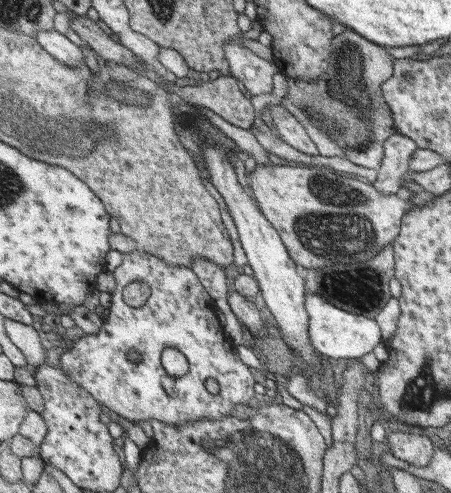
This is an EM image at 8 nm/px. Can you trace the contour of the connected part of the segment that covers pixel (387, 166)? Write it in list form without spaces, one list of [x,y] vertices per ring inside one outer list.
[[[393,134],[383,143],[383,157],[376,169],[376,179],[373,185],[379,192],[396,194],[401,187],[401,178],[408,173],[409,159],[416,151],[416,145],[401,134]]]

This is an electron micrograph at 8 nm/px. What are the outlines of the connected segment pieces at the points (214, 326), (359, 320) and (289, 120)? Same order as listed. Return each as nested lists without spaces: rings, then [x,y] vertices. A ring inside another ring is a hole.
[[[131,251],[123,253],[123,259],[113,269],[115,289],[111,291],[107,316],[102,319],[101,326],[95,334],[83,334],[72,343],[72,348],[61,354],[59,363],[61,371],[85,389],[105,410],[111,410],[124,419],[138,424],[139,420],[155,419],[163,423],[191,423],[195,419],[221,419],[233,413],[236,404],[247,404],[253,396],[253,376],[247,366],[237,360],[233,352],[233,344],[225,340],[221,326],[213,314],[213,300],[196,277],[191,268],[172,266],[159,260],[148,252]],[[133,281],[145,282],[150,288],[149,297],[138,309],[127,306],[121,292],[125,285]],[[173,348],[183,354],[189,364],[189,371],[181,377],[171,376],[165,372],[160,363],[160,355],[164,349]],[[213,378],[219,385],[219,391],[213,395],[207,392],[204,382]]]
[[[314,292],[305,300],[305,308],[309,315],[309,343],[317,354],[331,359],[359,360],[363,355],[371,354],[373,347],[383,341],[374,319],[335,308]]]
[[[282,104],[269,105],[268,110],[278,139],[303,154],[312,156],[318,154],[301,124],[297,123],[297,120],[284,110]]]

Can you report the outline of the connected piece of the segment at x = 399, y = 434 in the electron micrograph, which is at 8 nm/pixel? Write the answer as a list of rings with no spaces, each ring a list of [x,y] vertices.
[[[392,431],[385,439],[389,452],[405,463],[415,467],[427,465],[433,455],[433,446],[427,436],[403,431]]]

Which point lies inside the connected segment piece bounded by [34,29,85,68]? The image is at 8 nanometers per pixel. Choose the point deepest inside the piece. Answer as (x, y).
(67, 53)

